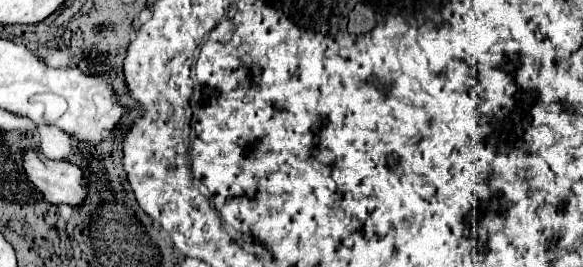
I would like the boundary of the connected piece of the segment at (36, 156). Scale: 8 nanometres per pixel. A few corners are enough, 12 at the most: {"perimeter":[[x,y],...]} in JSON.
{"perimeter":[[25,149],[27,179],[49,203],[79,205],[81,169]]}

